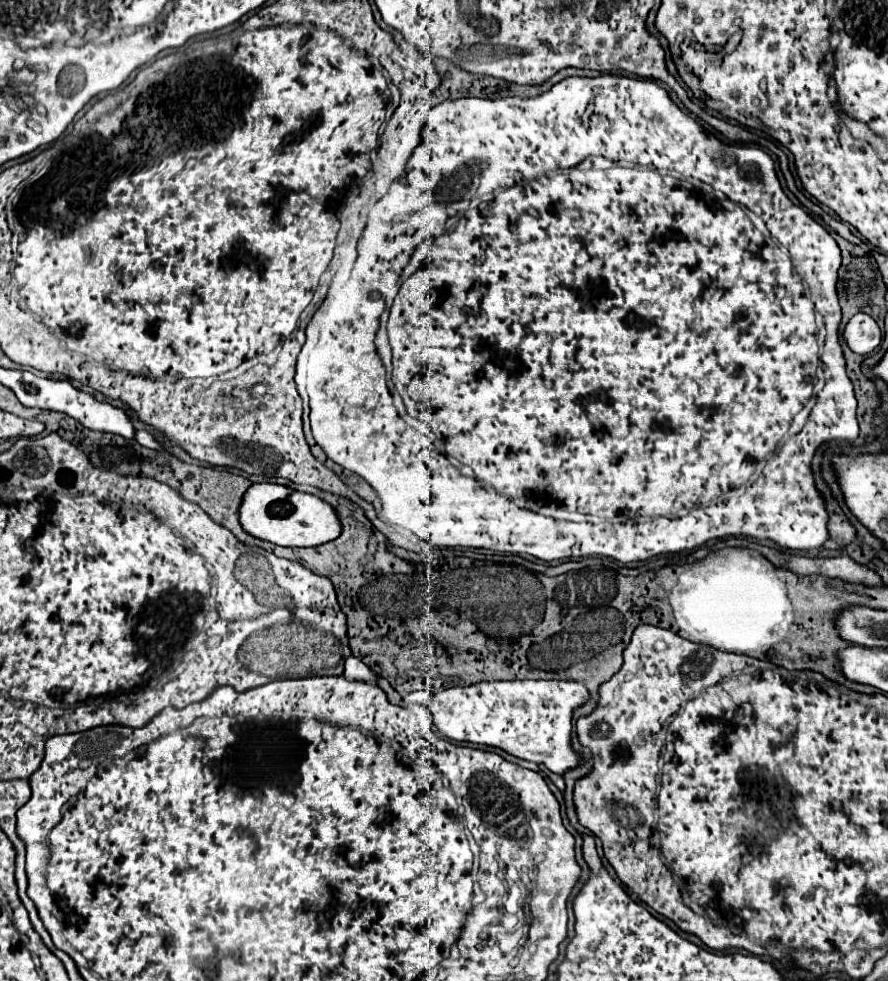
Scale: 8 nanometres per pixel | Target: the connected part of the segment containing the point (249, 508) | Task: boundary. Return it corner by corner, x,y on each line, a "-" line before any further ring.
255,483
245,491
239,505
239,523
249,535
283,547
321,545
341,533
337,513
329,503
277,483

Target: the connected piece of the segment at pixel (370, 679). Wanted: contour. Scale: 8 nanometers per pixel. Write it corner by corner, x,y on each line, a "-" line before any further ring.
349,657
349,659
345,659
345,679
349,679
349,681
365,681
365,683
375,683
377,685
379,675
373,673
357,657

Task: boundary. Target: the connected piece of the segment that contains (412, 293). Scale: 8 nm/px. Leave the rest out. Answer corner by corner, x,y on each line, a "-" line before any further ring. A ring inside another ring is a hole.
601,73
601,74
600,74
600,75
599,75
599,76
597,76
597,77
594,77
594,78
590,78
590,77
567,77
567,79
565,79
565,81
559,81
559,83
557,83
557,85
553,85
553,89
551,89
551,91
547,91
547,93
543,93
543,95
539,95
539,97
533,97
533,99
517,99
517,97
505,97
505,99
481,99
481,97
463,97
463,99
453,99
453,101
443,101
443,103
439,103
439,105
435,105
435,107
431,107
431,111
429,111
429,113
431,113
431,115
429,115
429,119
427,119
427,123
425,123
425,125
423,125
423,135
421,135
421,143
419,143
419,145
417,145
417,147
415,147
415,151
413,151
413,155
411,155
411,159
409,159
409,161
407,161
407,165
405,165
405,171
403,171
403,173
401,173
401,175
399,175
399,177
397,177
397,179
395,179
395,181
393,181
393,183
391,183
391,187
389,187
389,191
387,191
387,195
385,195
385,197
381,197
381,199
379,199
379,201
377,201
377,203
375,203
375,205
373,205
373,209
371,209
371,211
369,211
369,221
367,221
367,227
365,227
365,229
363,229
363,233
361,233
361,239
359,239
359,245
357,245
357,259
355,259
355,261
353,261
353,265
351,265
351,269
353,269
353,271
351,271
351,269
349,269
349,265
348,265
348,260
341,260
341,261
342,261
342,263
343,263
343,262
344,262
344,263
343,263
343,264
342,264
342,265
341,265
341,266
342,266
342,269
341,269
341,271
339,271
339,272
337,272
337,273
336,273
336,274
335,274
335,275
334,275
334,276
333,276
333,281
331,281
331,285
329,285
329,290
328,290
328,293
327,293
327,296
326,296
326,298
325,298
325,300
324,300
324,301
323,301
323,303
322,303
322,305
321,305
321,307
320,307
320,308
319,308
319,309
318,309
318,310
317,310
317,311
316,311
316,313
315,313
315,314
314,314
314,315
313,315
313,317
312,317
312,318
311,318
311,320
310,320
310,322
309,322
309,323
308,323
308,325
307,325
307,327
306,327
306,329
305,329
305,334
306,334
306,341
305,341
305,344
304,344
304,345
303,345
303,347
302,347
302,349
301,349
301,352
300,352
300,353
299,353
299,356
298,356
298,359
297,359
297,362
296,362
296,372
297,372
297,373
298,373
298,371
299,371
299,370
302,370
302,377
304,377
304,378
303,378
303,379
304,379
304,388
303,388
303,389
304,389
304,390
305,390
305,392
306,392
306,393
307,393
307,395
308,395
308,392
307,392
307,391
309,391
309,395
308,395
308,397
309,397
309,400
310,400
310,399
311,399
311,401
309,401
309,407
311,407
311,415
309,415
309,419
311,419
311,431
313,431
313,437
315,437
315,441
317,441
317,445
321,445
321,447
323,447
323,451
325,451
325,453
327,453
327,457
329,457
329,459
333,459
333,461
335,461
335,463
339,463
339,465
343,465
343,467
345,467
345,469
349,469
349,471
353,471
353,473
357,473
357,475
361,475
361,477
363,477
363,479
365,479
365,481
367,481
367,483
369,483
369,485
371,485
371,487
373,487
373,489
375,489
375,493
377,493
377,497
379,497
379,501
381,501
381,505
383,505
383,517
385,517
385,519
387,519
387,521
389,521
389,523
393,523
393,525
399,525
399,527
403,527
403,529
409,529
409,531
413,531
413,533
415,533
415,535
417,535
417,537
419,537
419,539
421,539
421,540
423,540
423,541
427,541
427,543
431,543
431,545
432,545
432,546
433,546
433,547
436,547
436,548
458,548
458,547
459,547
459,548
463,548
463,549
481,549
481,548
483,548
483,549
491,549
491,551
501,551
501,553
527,553
527,555
533,555
533,557
537,557
537,559
540,559
540,560
541,560
541,561
557,561
557,560
560,560
560,559
565,559
565,560
568,560
568,559
579,559
579,558
582,558
582,557
589,557
589,555
605,555
605,557
613,557
613,559
614,559
614,560
616,560
616,561
618,561
618,562
620,562
620,563
622,563
622,564
628,564
628,563
631,563
631,562
638,562
638,561
645,561
645,559
651,559
651,557
657,557
657,555
665,555
665,553
681,553
681,551
691,551
691,549
697,549
697,547
701,547
701,545
703,545
703,543
707,543
707,541
711,541
711,539
721,539
721,537
727,537
727,535
747,535
747,537
753,537
753,539
771,539
771,541
773,541
773,543
777,543
777,545
779,545
779,547
783,547
783,549
791,549
791,551
811,551
811,549
821,549
821,547
823,547
823,545
825,545
825,543
827,543
827,541
829,541
829,529
827,529
827,521
829,521
829,513
827,513
827,509
825,509
825,499
823,499
823,497
821,497
821,493
817,493
817,489
815,489
815,479
813,479
813,469
811,469
811,461
813,461
813,457
815,457
815,451
817,451
817,449
819,449
819,447
821,447
821,445
823,445
823,443
827,443
827,441
855,441
855,439
857,439
857,437
859,437
859,425
857,425
857,417
855,417
855,409
857,409
857,401
855,401
855,395
853,395
853,385
851,385
851,379
849,379
849,377
847,377
847,373
845,373
845,357
843,357
843,349
841,349
841,337
839,337
839,325
841,325
841,307
839,307
839,297
837,297
837,277
839,277
839,275
837,275
837,273
839,273
839,267
841,267
841,249
839,249
839,245
837,245
837,241
835,241
835,239
833,239
833,237
831,237
831,235
829,235
829,233
827,233
827,229
823,229
823,227
821,227
821,225
819,225
819,223
817,223
817,221
815,221
815,219
813,219
813,217
809,217
809,213
807,213
807,211
805,211
805,209
801,209
801,207
797,207
797,205
793,205
793,203
791,203
791,201
789,201
789,197
787,197
787,195
785,195
785,193
783,193
783,189
781,189
781,183
779,183
779,177
777,177
777,171
775,171
775,163
773,163
773,159
771,159
771,157
769,157
769,155
767,155
767,153
765,153
765,151
761,151
761,149
757,149
757,147
741,147
741,145
731,145
731,143
725,143
725,141
721,141
721,139
717,139
717,137
715,137
715,135
709,135
709,133
707,133
707,131
705,131
705,129
701,129
701,125
699,125
699,123
697,123
697,121
695,121
695,119
691,119
691,117
689,117
689,115
687,115
687,113
683,113
683,111
681,111
681,109
679,109
679,107
677,107
677,105
675,105
675,103
673,103
673,101
671,101
671,99
669,99
669,95
667,95
667,91
665,91
665,89
661,89
661,87
659,87
659,85
655,85
655,83
653,83
653,80
651,80
651,79
643,79
643,78
633,78
633,77
625,77
625,76
617,76
617,74
609,74
609,73
-
605,225
613,225
613,229
617,229
617,231
615,231
615,233
613,233
613,231
609,231
609,233
607,233
607,231
601,231
601,229
605,229
-
818,368
822,368
822,369
823,369
823,373
824,373
824,380
822,380
822,381
823,381
823,382
824,382
824,385
823,385
823,387
822,387
822,389
819,389
819,388
818,388
818,389
817,389
817,388
815,388
815,387
816,387
816,384
815,384
815,383
817,383
817,382
818,382
818,381
819,381
819,380
817,380
817,373
815,373
815,371
817,371
817,370
818,370

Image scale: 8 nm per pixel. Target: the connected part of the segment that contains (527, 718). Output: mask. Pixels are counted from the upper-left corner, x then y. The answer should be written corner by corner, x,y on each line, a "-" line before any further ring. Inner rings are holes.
481,681
469,687
437,691
429,710
436,728
449,739
499,747
515,757
543,763
553,773
565,773
579,763
579,755
571,749
571,713
585,701
587,689
577,681

